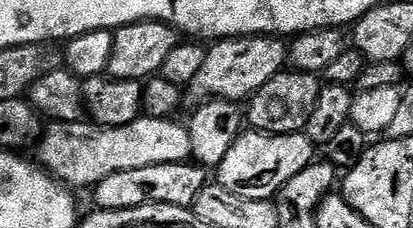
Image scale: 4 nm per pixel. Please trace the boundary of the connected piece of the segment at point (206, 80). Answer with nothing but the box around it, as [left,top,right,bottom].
[187,35,289,105]

